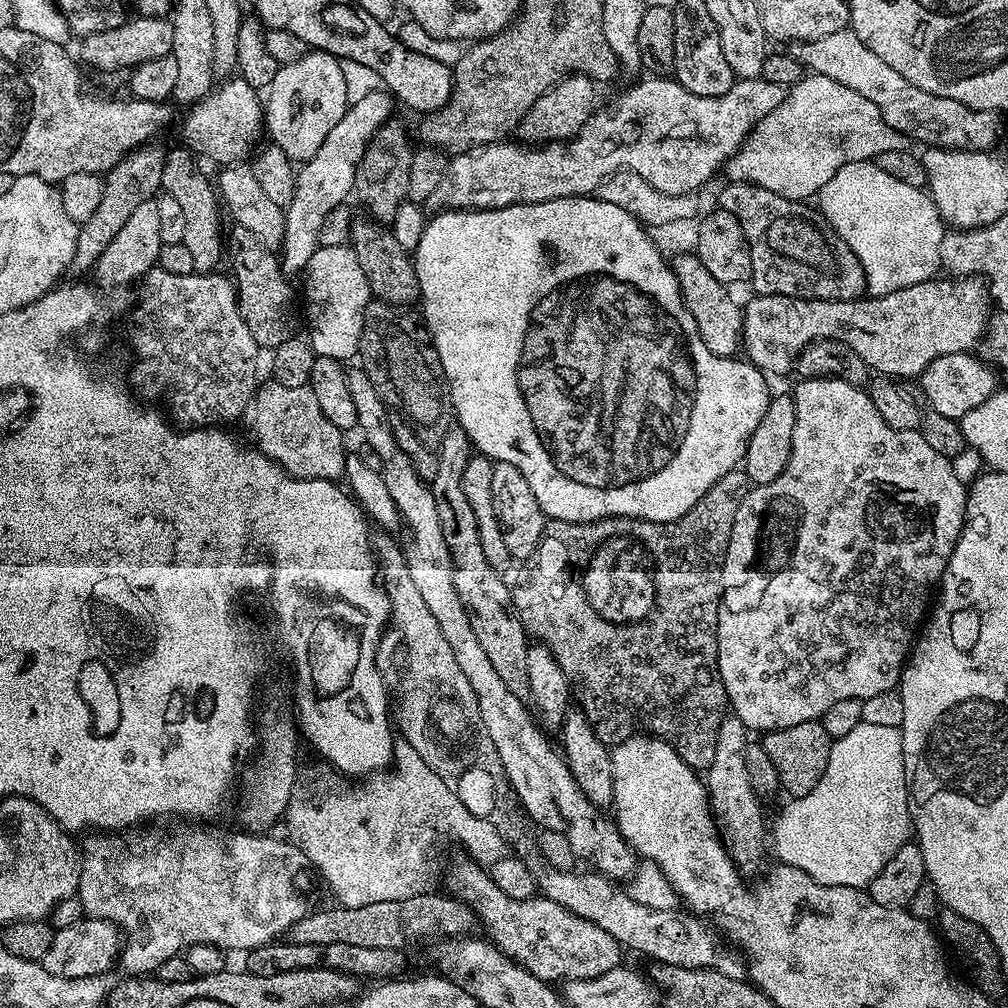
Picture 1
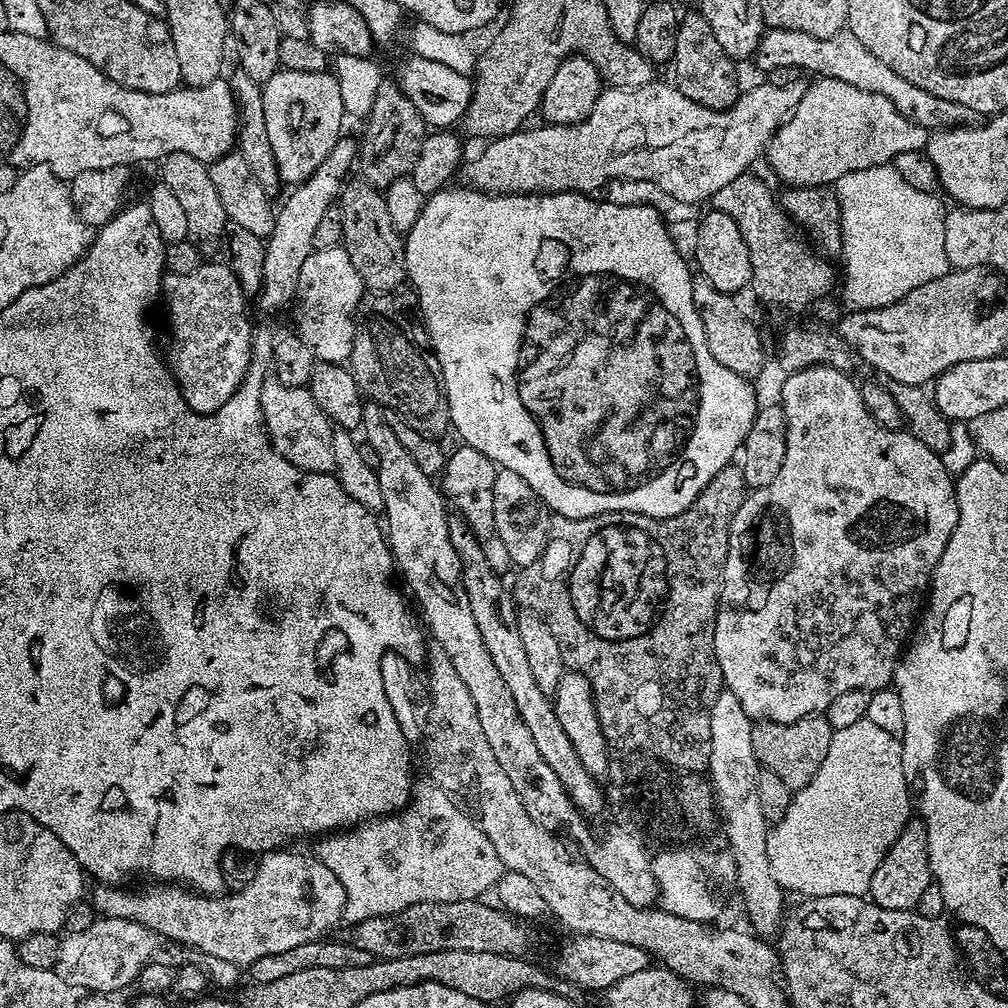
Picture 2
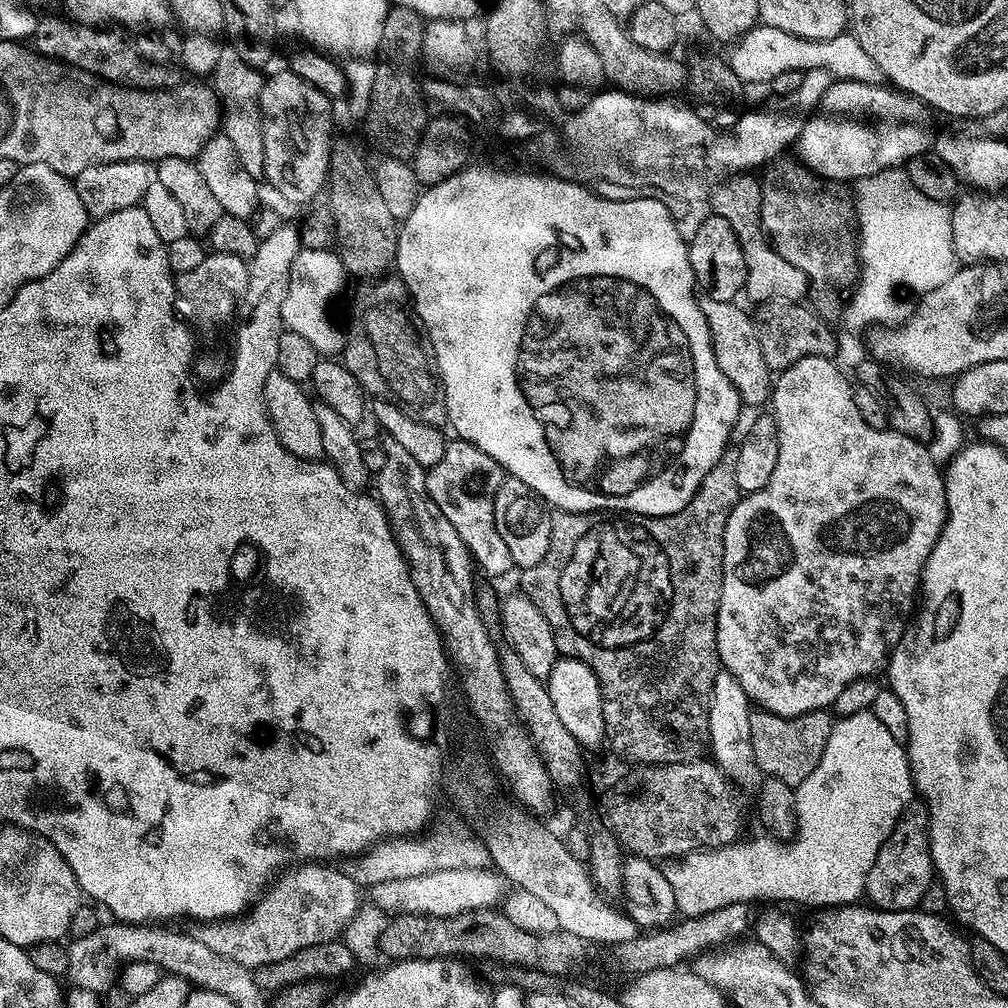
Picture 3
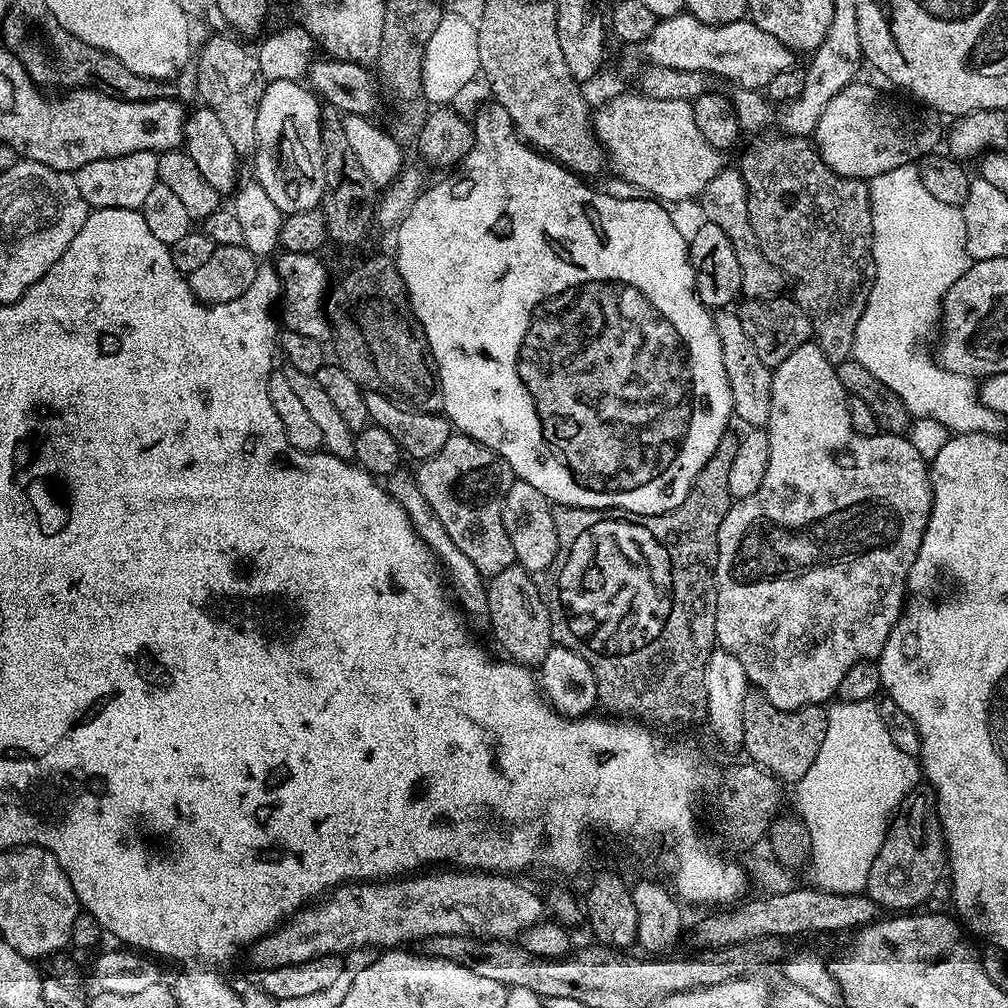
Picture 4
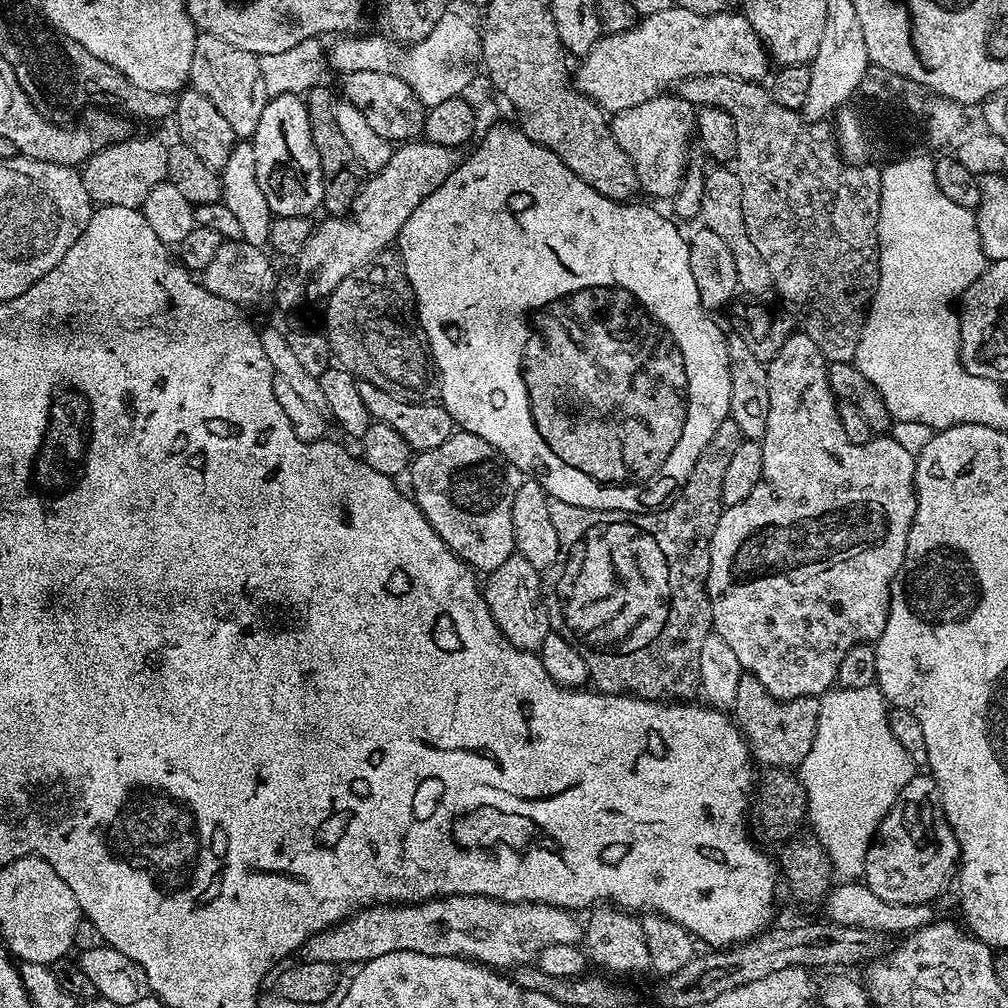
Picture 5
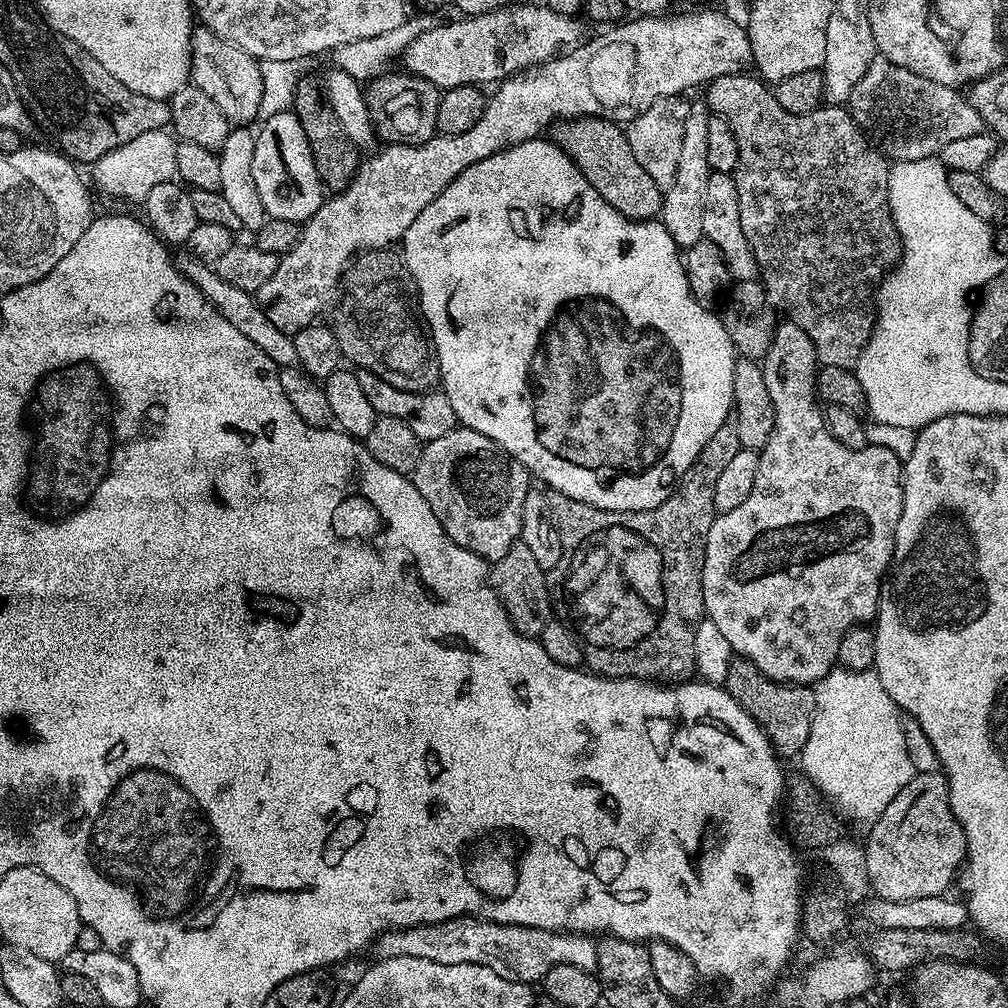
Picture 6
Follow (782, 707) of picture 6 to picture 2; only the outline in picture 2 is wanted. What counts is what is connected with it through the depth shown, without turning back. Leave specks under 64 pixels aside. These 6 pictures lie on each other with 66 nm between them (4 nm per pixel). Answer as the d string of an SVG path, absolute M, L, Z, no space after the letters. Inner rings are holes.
M817 714L798 718L798 722L766 722L753 723L750 742L754 742L756 763L760 768L774 770L782 782L790 789L806 786L818 774L818 766L830 754L830 742L834 729L830 726L827 715Z

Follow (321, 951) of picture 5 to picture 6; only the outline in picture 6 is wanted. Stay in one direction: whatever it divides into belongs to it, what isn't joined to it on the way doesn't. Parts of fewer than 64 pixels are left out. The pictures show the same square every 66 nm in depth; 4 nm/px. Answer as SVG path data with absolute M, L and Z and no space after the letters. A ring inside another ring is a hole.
M455 916L437 924L383 932L375 941L375 948L375 955L381 960L409 956L430 958L430 962L442 962L442 966L486 966L486 970L494 970L494 974L502 974L502 978L529 986L535 985L535 980L536 983L543 981L551 968L559 964L573 964L587 972L596 966L596 940L591 935L499 924L493 920L477 920L474 916Z

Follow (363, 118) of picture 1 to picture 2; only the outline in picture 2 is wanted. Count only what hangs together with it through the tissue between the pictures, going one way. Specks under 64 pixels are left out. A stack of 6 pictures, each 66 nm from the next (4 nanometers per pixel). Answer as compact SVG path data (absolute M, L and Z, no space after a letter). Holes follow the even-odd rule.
M341 138L329 154L325 161L305 181L295 185L291 189L289 196L285 198L284 205L275 209L276 225L270 235L266 237L264 246L264 282L262 291L259 293L260 304L268 312L276 312L284 303L291 301L296 294L296 287L298 286L298 278L302 269L302 262L305 262L307 256L313 252L314 249L314 230L318 228L318 222L322 218L322 214L326 214L326 210L330 210L337 203L340 189L344 187L346 181L349 179L350 173L353 171L354 165L358 160L358 144L354 139L347 140Z

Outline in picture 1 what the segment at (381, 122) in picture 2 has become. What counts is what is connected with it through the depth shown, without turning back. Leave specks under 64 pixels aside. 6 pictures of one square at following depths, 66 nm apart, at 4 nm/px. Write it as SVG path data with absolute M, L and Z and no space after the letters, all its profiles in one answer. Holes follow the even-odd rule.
M392 118L374 134L362 154L362 162L358 162L354 196L368 207L367 215L378 224L391 225L392 219L398 214L398 206L405 203L410 186L413 151L414 143L408 137L407 130L396 118Z

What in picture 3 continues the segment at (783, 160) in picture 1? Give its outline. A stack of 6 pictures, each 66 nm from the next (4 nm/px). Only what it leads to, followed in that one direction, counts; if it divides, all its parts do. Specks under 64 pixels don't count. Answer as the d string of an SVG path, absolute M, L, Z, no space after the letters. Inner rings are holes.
M833 79L820 100L819 107L804 123L804 129L794 143L794 152L801 164L828 180L855 182L891 168L899 169L915 156L925 155L934 144L932 116L934 117L933 109L927 104L922 103L918 97L909 96L907 92L901 92L895 87L885 86L883 83L867 84Z

